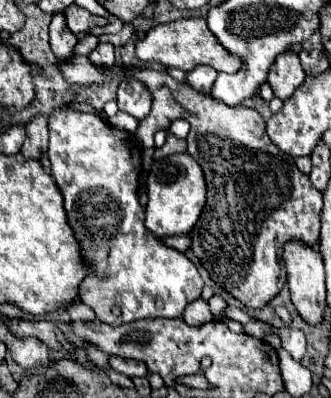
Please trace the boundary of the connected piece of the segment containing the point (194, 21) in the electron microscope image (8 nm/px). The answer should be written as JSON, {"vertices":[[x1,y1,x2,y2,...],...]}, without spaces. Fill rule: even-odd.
{"vertices":[[191,17,191,19,179,19,163,25,155,25,143,39,135,43,135,55,141,61,157,61,165,67,177,67,183,71,191,71,197,65,211,65,217,71,233,73,237,69,237,59,229,55,215,39,213,33,207,29,205,19]]}

